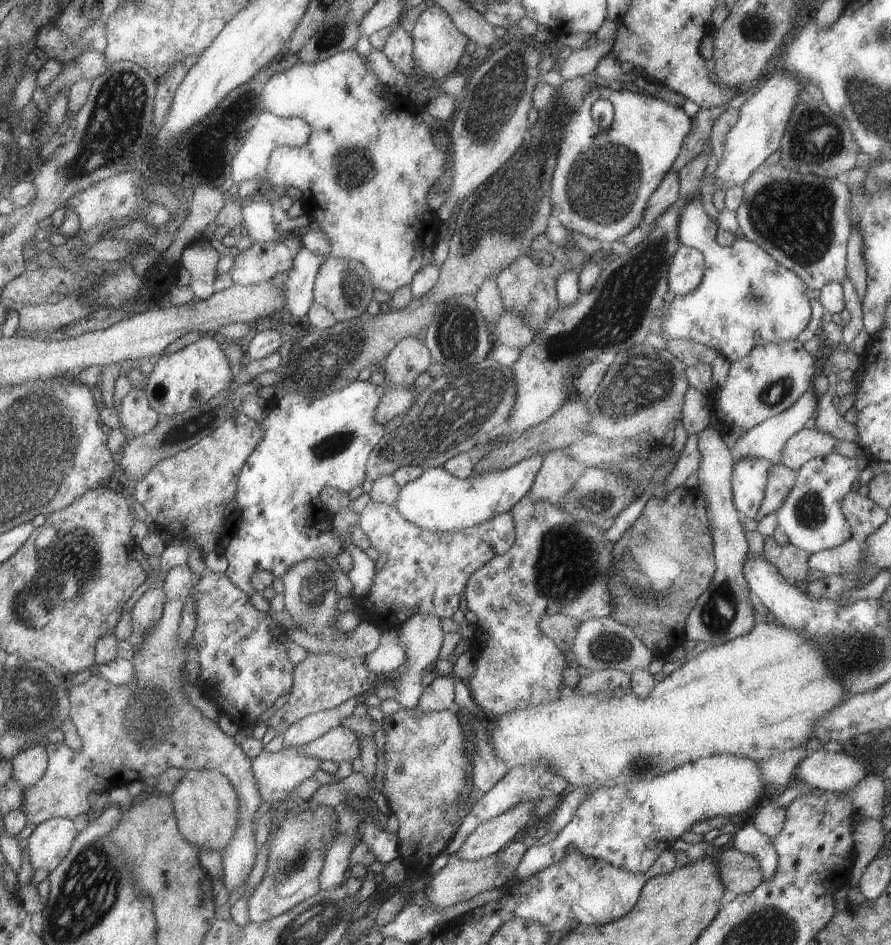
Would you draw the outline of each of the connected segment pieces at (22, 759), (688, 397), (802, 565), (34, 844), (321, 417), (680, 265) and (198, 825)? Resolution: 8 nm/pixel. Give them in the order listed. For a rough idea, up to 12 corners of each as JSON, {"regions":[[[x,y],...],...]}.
{"regions":[[[31,744],[9,760],[23,789],[43,776],[44,744]],[[693,386],[683,394],[680,420],[687,433],[709,425],[706,396]],[[764,537],[763,558],[792,584],[808,578],[809,553]],[[67,817],[36,824],[25,839],[27,862],[49,874],[77,833]],[[384,386],[286,392],[217,540],[247,596],[342,551],[319,490],[366,480]],[[679,244],[668,268],[668,289],[693,292],[703,278],[699,250]],[[189,769],[170,796],[179,834],[221,854],[235,834],[237,792]]]}

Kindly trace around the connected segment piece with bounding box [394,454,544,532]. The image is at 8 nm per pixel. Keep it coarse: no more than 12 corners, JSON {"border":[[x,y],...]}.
{"border":[[544,454],[456,478],[424,468],[395,510],[433,532],[481,524],[528,493]]}

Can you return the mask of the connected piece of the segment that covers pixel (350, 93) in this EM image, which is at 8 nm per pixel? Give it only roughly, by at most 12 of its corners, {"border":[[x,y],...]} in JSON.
{"border":[[354,48],[273,74],[265,178],[395,294],[433,263],[421,107]]}

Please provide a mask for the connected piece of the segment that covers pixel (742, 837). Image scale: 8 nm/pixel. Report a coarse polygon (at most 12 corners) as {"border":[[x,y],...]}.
{"border":[[752,824],[732,837],[731,846],[752,856],[763,876],[771,880],[777,868],[772,839]]}

